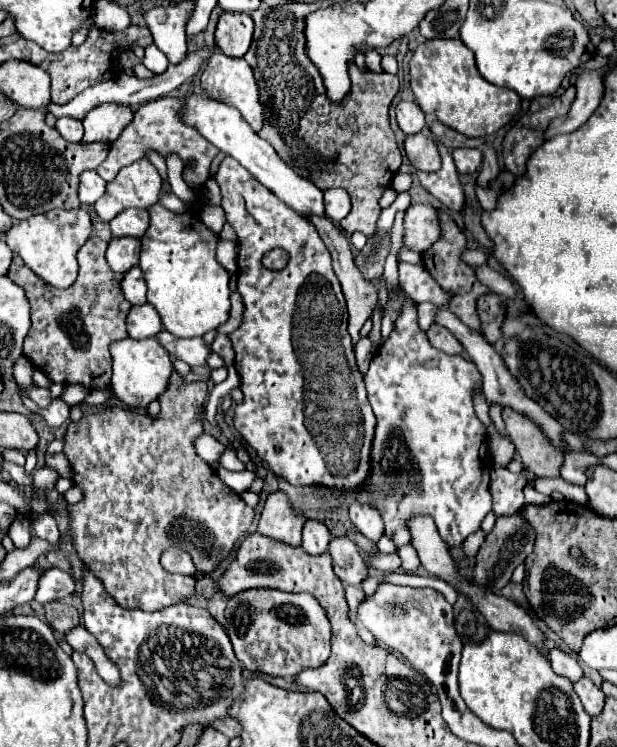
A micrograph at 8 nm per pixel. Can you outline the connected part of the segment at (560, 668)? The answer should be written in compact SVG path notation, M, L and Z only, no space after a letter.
M555 648L549 652L549 658L555 673L567 677L572 683L582 678L583 672L575 657Z

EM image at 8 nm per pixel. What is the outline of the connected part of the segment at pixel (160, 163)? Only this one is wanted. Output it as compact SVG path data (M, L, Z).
M154 150L147 151L146 158L157 168L162 178L162 182L168 182L165 159Z

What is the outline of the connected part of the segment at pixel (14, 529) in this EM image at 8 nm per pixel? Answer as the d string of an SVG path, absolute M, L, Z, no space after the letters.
M15 516L13 524L9 526L9 536L17 548L25 548L31 540L31 524L23 516Z

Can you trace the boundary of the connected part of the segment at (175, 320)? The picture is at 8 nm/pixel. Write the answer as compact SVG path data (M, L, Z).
M193 200L187 202L187 212L175 214L161 204L153 204L149 208L151 224L141 238L141 256L139 256L139 268L143 270L145 282L147 282L147 302L155 306L159 312L163 326L177 338L191 338L191 336L203 336L209 330L215 330L219 324L223 324L229 318L229 272L217 262L217 242L219 236L207 228L201 218L201 202Z

